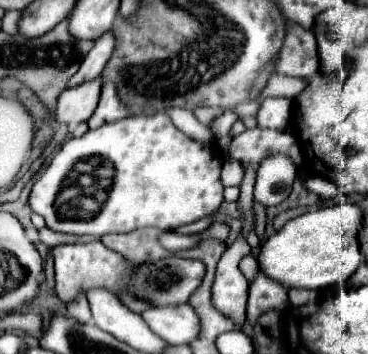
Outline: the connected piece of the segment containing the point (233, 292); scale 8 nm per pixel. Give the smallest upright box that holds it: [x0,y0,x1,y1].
[213,236,250,326]

